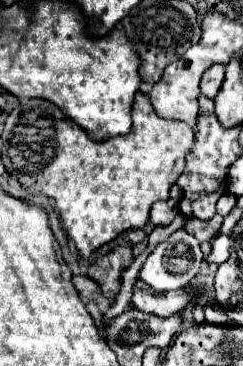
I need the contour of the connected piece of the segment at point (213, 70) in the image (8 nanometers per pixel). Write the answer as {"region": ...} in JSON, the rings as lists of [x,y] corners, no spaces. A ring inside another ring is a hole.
{"region":[[[221,63],[209,67],[209,71],[205,71],[205,75],[201,79],[201,93],[213,99],[219,91],[223,79],[225,79],[225,67],[221,67]]]}

